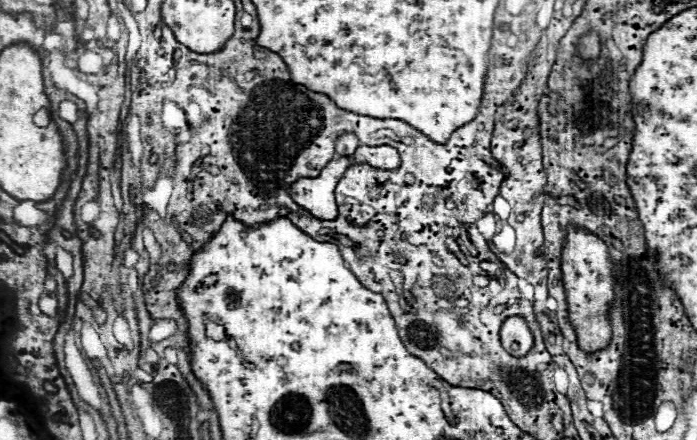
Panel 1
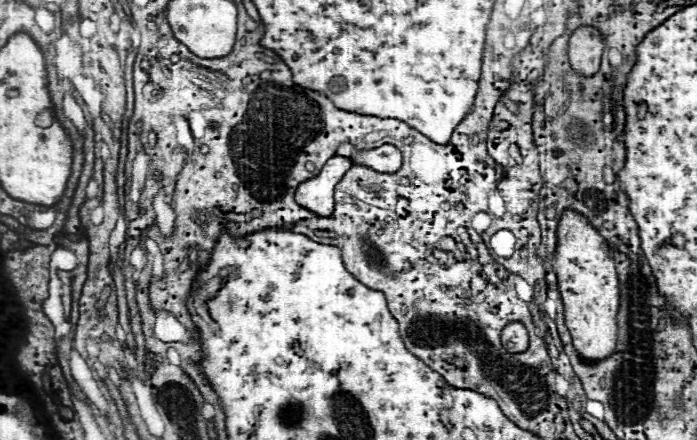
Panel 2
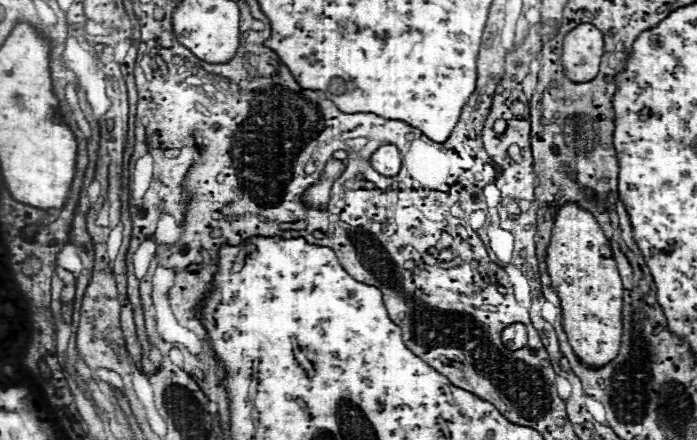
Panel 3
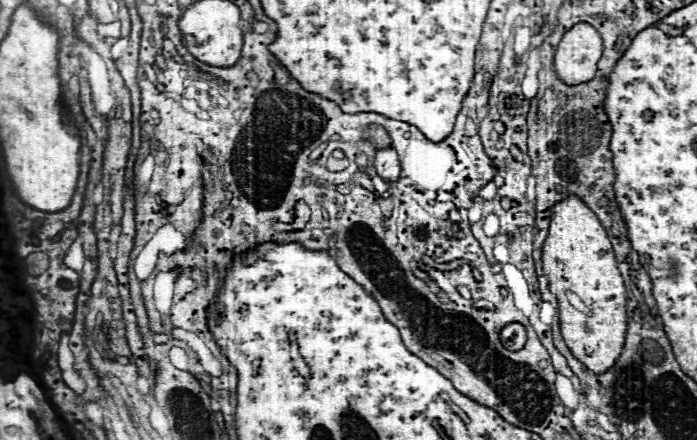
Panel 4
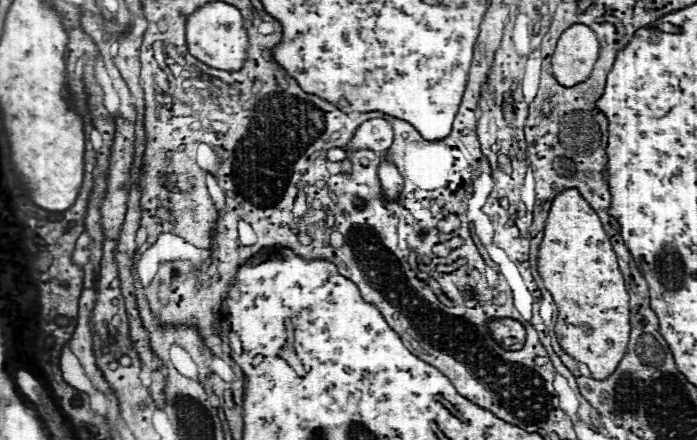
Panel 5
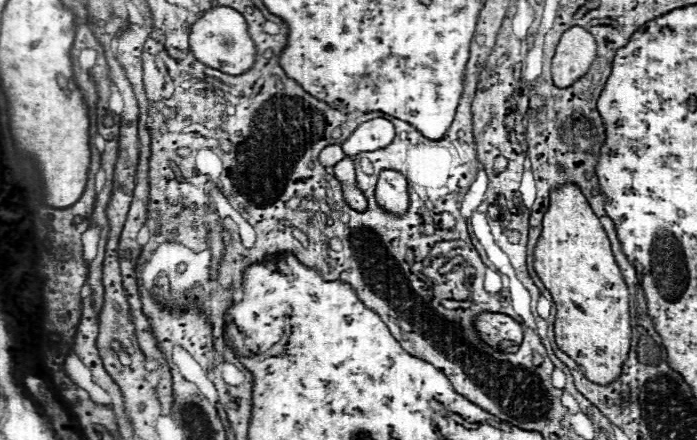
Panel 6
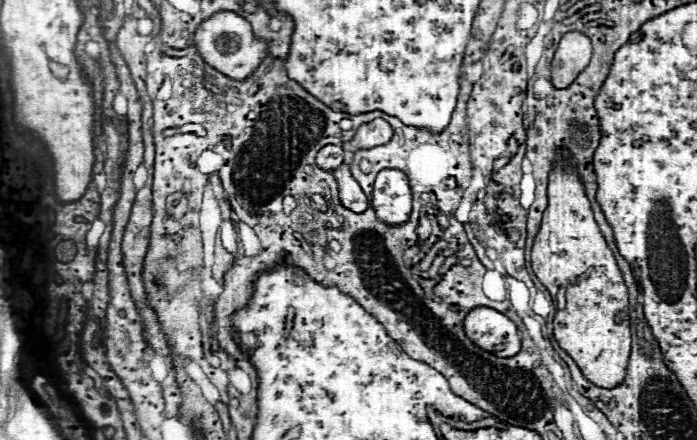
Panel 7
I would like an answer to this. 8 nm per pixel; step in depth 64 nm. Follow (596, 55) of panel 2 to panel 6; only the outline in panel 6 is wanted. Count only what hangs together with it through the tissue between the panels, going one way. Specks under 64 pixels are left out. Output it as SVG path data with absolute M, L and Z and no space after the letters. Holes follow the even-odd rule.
M580 26L568 28L562 34L552 60L554 84L566 88L580 80L594 62L596 51L597 45L592 34Z

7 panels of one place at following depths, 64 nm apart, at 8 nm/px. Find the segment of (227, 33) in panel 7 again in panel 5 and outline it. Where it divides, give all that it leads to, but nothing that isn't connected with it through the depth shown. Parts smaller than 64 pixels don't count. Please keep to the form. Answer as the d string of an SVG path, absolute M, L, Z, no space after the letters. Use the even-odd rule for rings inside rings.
M208 2L196 8L186 20L186 42L188 50L200 62L218 70L240 70L246 60L246 30L242 26L240 10L224 2Z

